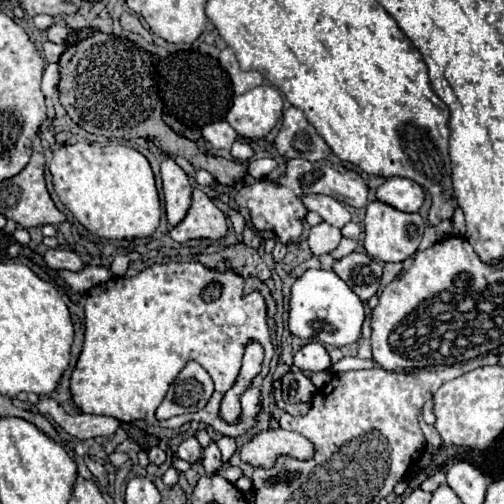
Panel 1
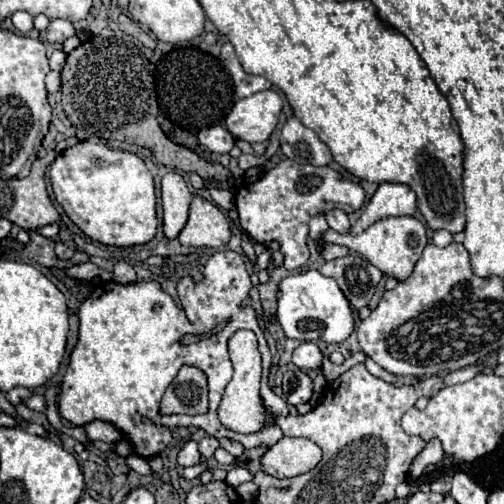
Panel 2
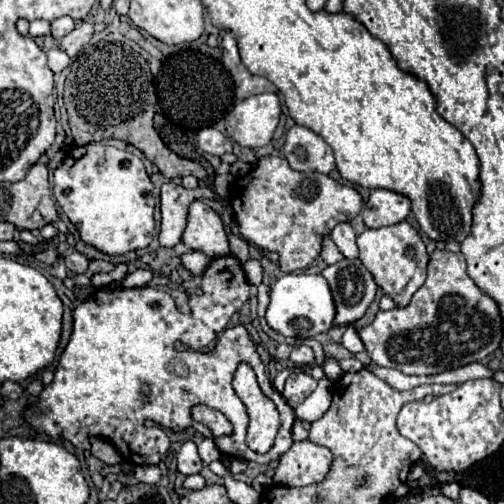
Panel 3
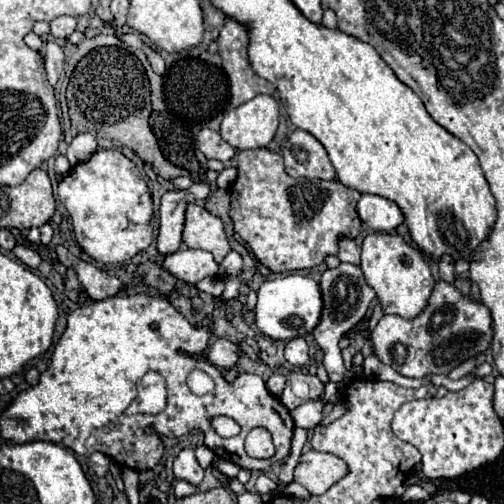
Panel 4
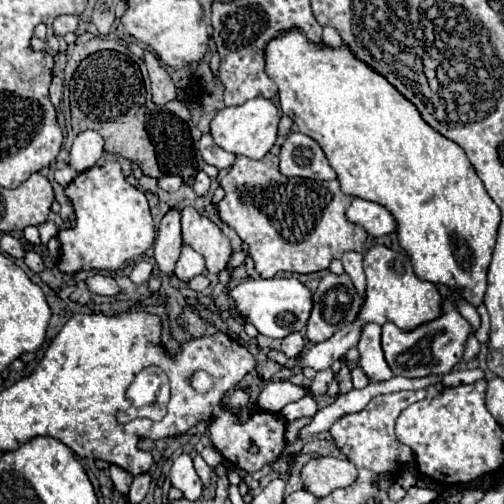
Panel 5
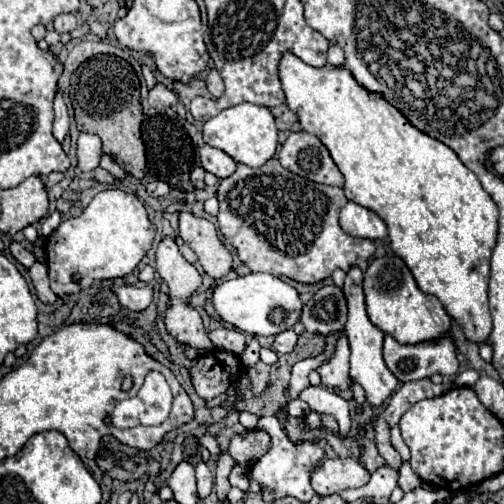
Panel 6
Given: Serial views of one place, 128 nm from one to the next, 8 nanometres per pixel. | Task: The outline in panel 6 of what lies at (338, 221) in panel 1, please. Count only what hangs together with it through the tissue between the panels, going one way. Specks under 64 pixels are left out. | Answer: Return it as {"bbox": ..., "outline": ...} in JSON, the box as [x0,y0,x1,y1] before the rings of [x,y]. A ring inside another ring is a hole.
{"bbox":[344,266,398,408],"outline":[[[352,266],[348,272],[346,272],[346,280],[344,280],[344,294],[346,294],[346,300],[348,300],[348,322],[344,326],[344,334],[350,342],[350,350],[352,350],[352,356],[350,356],[350,376],[354,382],[362,384],[362,388],[366,390],[366,400],[370,406],[378,408],[396,388],[398,388],[398,380],[396,376],[388,370],[388,366],[384,364],[384,358],[382,358],[382,340],[384,340],[384,332],[380,328],[376,328],[370,320],[368,320],[368,314],[366,314],[366,306],[364,306],[364,292],[362,292],[362,278],[364,278],[364,272],[356,266]]]}

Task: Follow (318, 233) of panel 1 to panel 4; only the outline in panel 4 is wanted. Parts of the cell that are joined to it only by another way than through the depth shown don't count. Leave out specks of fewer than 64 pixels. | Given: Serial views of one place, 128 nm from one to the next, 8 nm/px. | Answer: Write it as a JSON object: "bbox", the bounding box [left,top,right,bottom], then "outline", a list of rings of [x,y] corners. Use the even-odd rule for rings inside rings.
{"bbox":[362,234,434,318],"outline":[[[368,234],[362,242],[362,270],[366,282],[376,290],[378,300],[386,314],[398,314],[402,318],[418,316],[434,288],[434,278],[430,274],[430,264],[426,256],[410,246],[400,234]]]}

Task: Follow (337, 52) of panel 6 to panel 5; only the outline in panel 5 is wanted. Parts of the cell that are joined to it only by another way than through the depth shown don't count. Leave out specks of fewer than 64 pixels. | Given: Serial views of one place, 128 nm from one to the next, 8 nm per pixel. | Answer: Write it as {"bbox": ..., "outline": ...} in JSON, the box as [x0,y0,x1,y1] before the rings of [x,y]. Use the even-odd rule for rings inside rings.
{"bbox":[322,26,342,48],"outline":[[[324,26],[324,36],[322,36],[322,42],[324,42],[326,46],[332,46],[332,48],[342,46],[342,38],[340,38],[340,34],[338,34],[332,26]]]}

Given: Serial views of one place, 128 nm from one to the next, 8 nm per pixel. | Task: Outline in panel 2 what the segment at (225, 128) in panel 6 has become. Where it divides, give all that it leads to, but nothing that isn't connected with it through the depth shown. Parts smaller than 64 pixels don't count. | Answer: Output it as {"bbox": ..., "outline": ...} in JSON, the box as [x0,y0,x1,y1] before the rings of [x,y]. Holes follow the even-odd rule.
{"bbox":[226,90,282,144],"outline":[[[262,90],[240,98],[226,116],[226,128],[250,144],[266,142],[278,124],[282,98],[276,90]]]}

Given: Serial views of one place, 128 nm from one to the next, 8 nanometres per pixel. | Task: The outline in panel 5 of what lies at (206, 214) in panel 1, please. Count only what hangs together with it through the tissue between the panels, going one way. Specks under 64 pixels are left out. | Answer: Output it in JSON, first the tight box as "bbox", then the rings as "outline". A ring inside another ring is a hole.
{"bbox":[182,206,232,274],"outline":[[[188,206],[182,210],[182,240],[206,258],[206,268],[212,274],[220,274],[232,254],[230,240],[222,234],[218,224]]]}

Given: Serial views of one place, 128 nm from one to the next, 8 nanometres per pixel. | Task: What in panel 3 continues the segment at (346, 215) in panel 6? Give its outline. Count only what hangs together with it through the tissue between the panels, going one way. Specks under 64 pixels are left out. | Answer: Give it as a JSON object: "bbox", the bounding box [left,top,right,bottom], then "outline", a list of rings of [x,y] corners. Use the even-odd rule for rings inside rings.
{"bbox":[362,188,410,228],"outline":[[[386,188],[372,190],[362,210],[366,228],[382,228],[398,224],[406,220],[408,214],[410,214],[410,198]]]}

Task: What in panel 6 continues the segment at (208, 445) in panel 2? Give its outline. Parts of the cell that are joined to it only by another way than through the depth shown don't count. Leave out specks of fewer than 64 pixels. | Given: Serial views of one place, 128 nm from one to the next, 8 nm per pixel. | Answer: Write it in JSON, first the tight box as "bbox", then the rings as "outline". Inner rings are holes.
{"bbox":[196,460,214,498],"outline":[[[202,460],[196,464],[196,480],[198,480],[198,496],[206,498],[210,494],[210,490],[212,490],[214,476],[212,476],[212,472],[208,470],[208,466]]]}

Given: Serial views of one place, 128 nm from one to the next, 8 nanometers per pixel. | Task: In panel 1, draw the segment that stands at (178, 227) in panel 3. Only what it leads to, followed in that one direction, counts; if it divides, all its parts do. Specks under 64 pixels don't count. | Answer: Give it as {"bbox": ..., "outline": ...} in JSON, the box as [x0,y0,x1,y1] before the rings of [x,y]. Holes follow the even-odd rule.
{"bbox":[160,158,192,226],"outline":[[[164,158],[160,164],[162,180],[164,180],[164,200],[166,200],[166,216],[170,226],[176,226],[184,220],[190,200],[192,200],[192,186],[188,174],[172,160]]]}

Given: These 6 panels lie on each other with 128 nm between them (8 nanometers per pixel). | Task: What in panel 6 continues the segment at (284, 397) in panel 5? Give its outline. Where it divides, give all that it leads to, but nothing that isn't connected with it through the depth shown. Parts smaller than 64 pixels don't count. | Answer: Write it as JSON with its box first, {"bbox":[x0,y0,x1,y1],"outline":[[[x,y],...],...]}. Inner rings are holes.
{"bbox":[300,386,350,438],"outline":[[[308,386],[300,392],[300,400],[310,404],[310,410],[314,412],[324,412],[324,414],[334,414],[338,424],[340,424],[340,434],[346,438],[350,436],[350,414],[348,414],[348,402],[334,394],[332,390],[324,386]]]}

